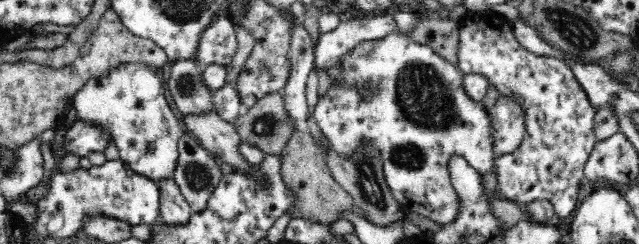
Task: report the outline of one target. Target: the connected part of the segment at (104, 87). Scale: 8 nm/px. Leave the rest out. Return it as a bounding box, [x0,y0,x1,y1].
[75,61,184,184]

